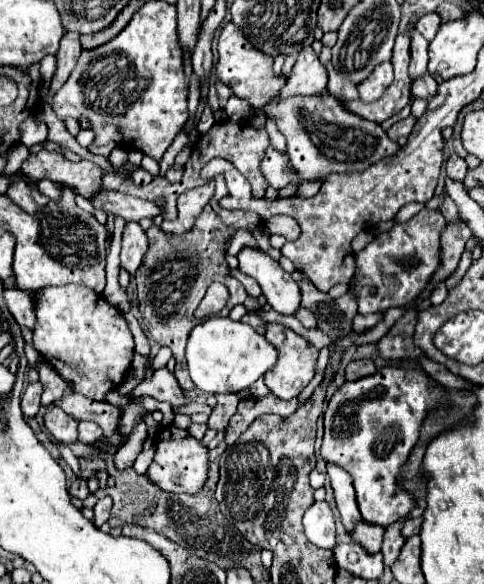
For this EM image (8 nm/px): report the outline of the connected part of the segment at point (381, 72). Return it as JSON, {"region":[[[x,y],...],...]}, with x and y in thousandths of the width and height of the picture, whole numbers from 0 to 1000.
{"region":[[[789,106],[773,116],[773,127],[764,127],[764,134],[756,134],[756,140],[740,144],[740,158],[744,158],[744,171],[748,175],[773,175],[781,171],[798,151],[810,140],[810,106]]]}

